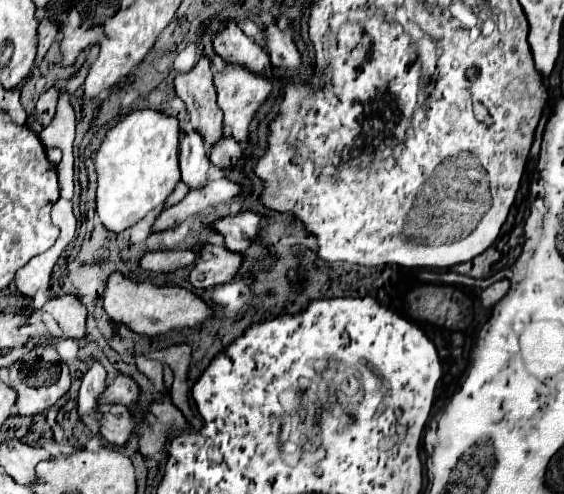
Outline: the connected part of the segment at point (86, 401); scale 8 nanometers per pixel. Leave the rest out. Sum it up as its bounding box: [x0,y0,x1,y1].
[79,360,105,420]

